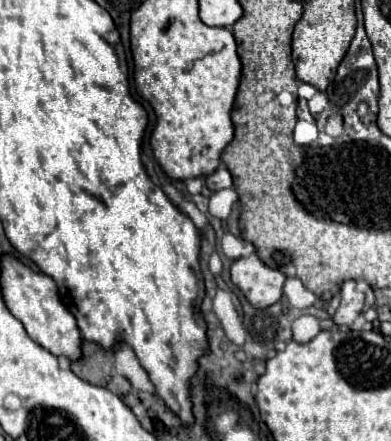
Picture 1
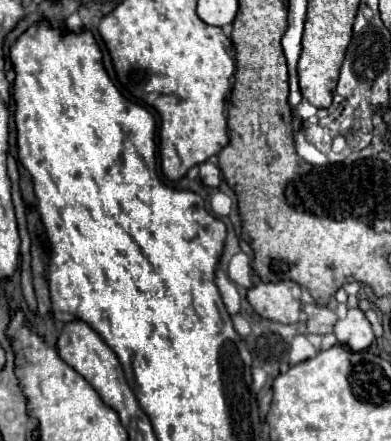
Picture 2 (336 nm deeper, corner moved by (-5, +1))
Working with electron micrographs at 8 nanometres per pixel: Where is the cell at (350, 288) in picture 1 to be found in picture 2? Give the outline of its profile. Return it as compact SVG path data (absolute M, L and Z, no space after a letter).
M350 308L346 316L340 318L334 326L334 334L340 344L348 346L350 350L366 350L374 340L372 326L360 308Z

